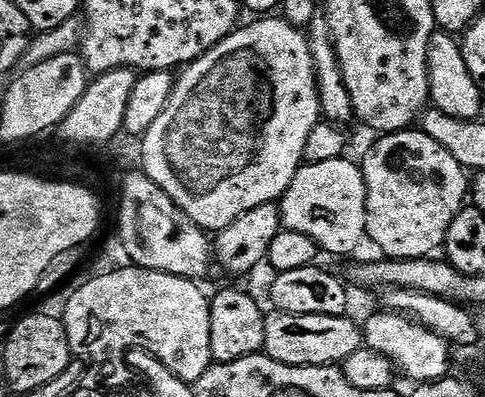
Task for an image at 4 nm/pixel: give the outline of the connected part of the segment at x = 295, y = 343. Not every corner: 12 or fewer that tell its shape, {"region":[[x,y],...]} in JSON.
{"region":[[345,315],[265,316],[264,354],[292,367],[344,364],[363,346]]}

